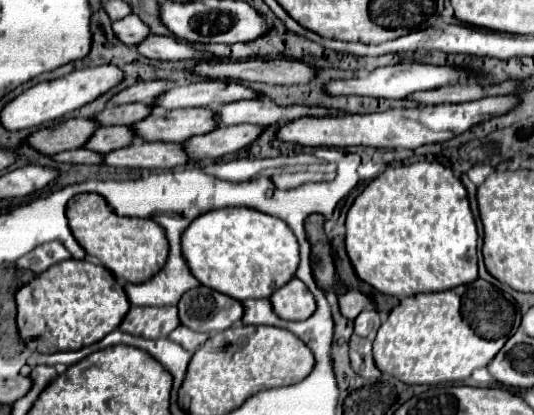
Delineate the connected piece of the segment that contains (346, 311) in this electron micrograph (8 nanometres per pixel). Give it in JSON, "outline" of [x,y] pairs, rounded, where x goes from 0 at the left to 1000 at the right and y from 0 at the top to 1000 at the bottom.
{"outline":[[[657,696],[657,701],[650,701],[646,711],[635,716],[639,754],[650,769],[665,769],[687,735],[695,735],[695,720],[687,711],[680,711],[676,701],[669,701],[669,696]]]}

